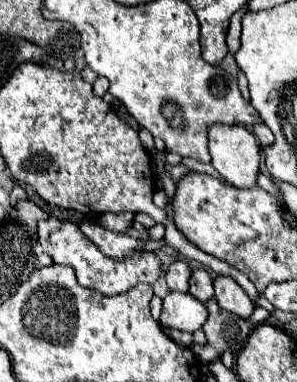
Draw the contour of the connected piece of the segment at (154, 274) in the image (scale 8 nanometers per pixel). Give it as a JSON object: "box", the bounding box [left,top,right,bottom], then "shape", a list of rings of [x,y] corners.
{"box":[38,217,162,295],"shape":[[[50,217],[50,219],[38,223],[38,243],[40,243],[42,251],[52,257],[54,263],[72,267],[76,271],[76,279],[82,287],[100,291],[104,295],[126,293],[128,289],[132,289],[138,283],[154,285],[162,275],[162,261],[156,253],[138,251],[138,253],[132,253],[130,257],[124,257],[122,261],[106,257],[90,239],[84,237],[84,233],[78,229],[76,223],[60,221],[56,217]]]}

